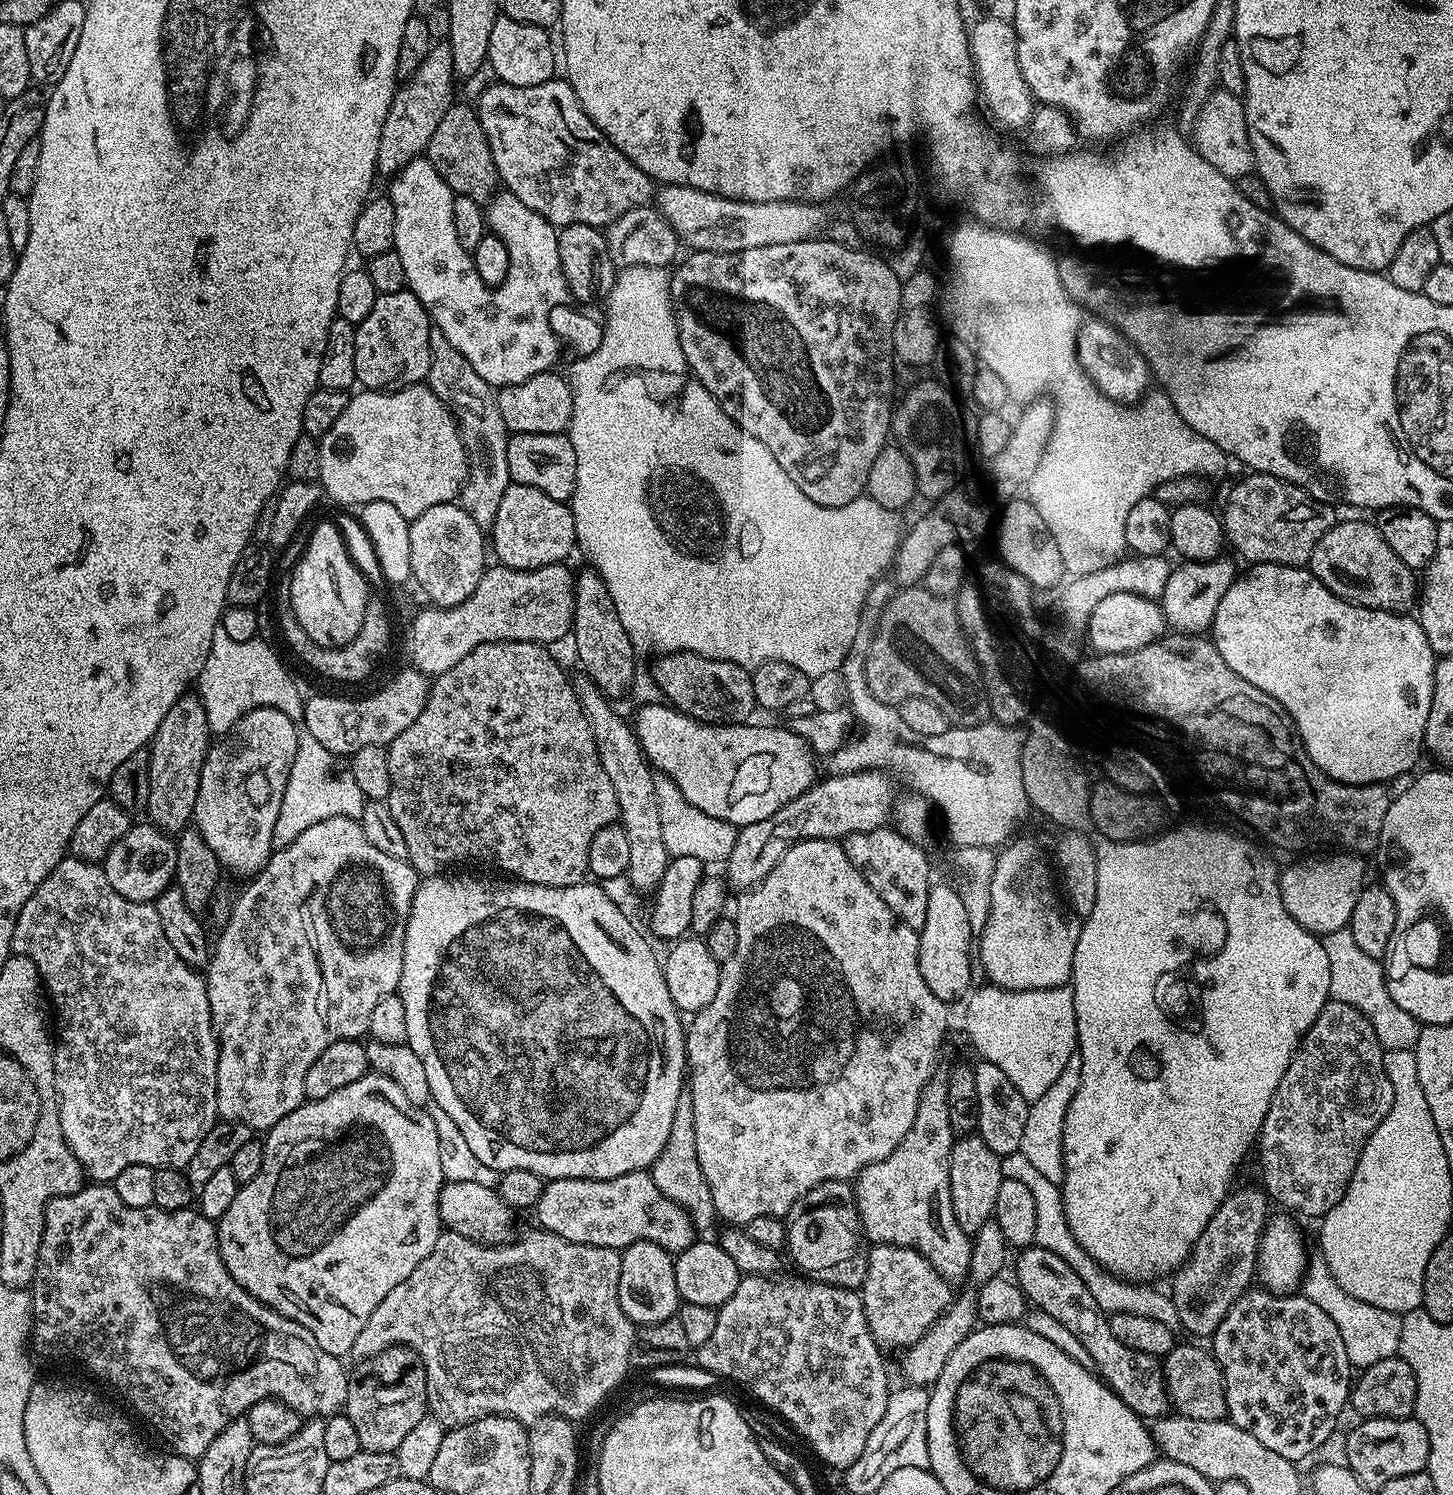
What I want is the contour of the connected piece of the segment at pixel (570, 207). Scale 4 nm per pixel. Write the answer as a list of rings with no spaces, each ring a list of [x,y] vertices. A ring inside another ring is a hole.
[[[553,78],[538,86],[510,86],[489,83],[478,98],[478,113],[490,154],[497,167],[499,183],[515,194],[530,210],[542,214],[557,229],[571,224],[588,224],[603,229],[617,220],[626,210],[647,205],[654,196],[654,182],[582,110],[572,85],[564,78]]]

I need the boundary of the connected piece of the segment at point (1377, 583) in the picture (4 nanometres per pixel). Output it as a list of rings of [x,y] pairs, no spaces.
[[[1341,519],[1314,546],[1307,567],[1335,596],[1349,600],[1351,604],[1377,608],[1401,614],[1418,600],[1418,576],[1394,550],[1390,550],[1386,538],[1376,529],[1375,523],[1364,520]]]

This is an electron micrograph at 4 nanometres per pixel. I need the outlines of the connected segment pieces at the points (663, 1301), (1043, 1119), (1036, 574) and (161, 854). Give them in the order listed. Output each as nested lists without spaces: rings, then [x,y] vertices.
[[[634,1242],[620,1252],[618,1302],[622,1302],[622,1310],[632,1324],[643,1326],[666,1322],[680,1311],[682,1301],[678,1294],[678,1282],[674,1282],[675,1265],[673,1253],[654,1242]]]
[[[1079,1051],[1070,1056],[1065,1069],[1058,1079],[1038,1098],[1029,1103],[1025,1132],[1022,1133],[1020,1152],[1026,1155],[1033,1167],[1041,1171],[1050,1182],[1061,1185],[1064,1180],[1064,1151],[1062,1150],[1062,1130],[1065,1128],[1066,1111],[1081,1085],[1083,1058]]]
[[[1009,499],[1005,503],[1009,504],[1000,516],[1000,529],[996,532],[999,559],[1018,574],[1022,574],[1022,578],[1026,578],[1026,582],[1032,585],[1033,589],[1052,588],[1056,583],[1059,585],[1065,579],[1066,573],[1058,542],[1054,542],[1054,534],[1050,534],[1046,522],[1042,522],[1042,514],[1032,504],[1031,499],[1016,499]]]
[[[151,822],[133,823],[126,834],[104,855],[102,867],[110,886],[122,894],[122,898],[130,898],[139,904],[151,904],[173,887],[176,879],[176,841],[169,833],[160,831]]]

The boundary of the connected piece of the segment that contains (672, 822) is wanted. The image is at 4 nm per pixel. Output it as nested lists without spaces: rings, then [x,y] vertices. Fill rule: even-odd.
[[[667,778],[657,779],[656,793],[658,794],[658,815],[662,817],[662,842],[666,842],[669,857],[698,858],[705,862],[727,861],[730,850],[734,850],[737,825],[702,814],[698,806],[686,802],[682,790],[678,790],[676,783]]]

